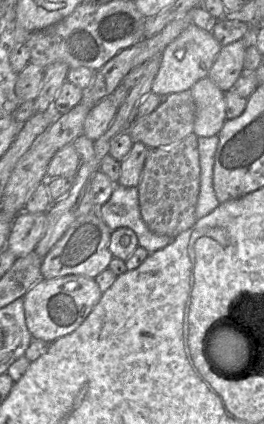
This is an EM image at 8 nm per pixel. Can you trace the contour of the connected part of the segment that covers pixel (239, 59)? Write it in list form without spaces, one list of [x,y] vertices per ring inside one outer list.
[[[243,40],[221,48],[208,77],[223,91],[230,91],[242,71],[247,47]]]

